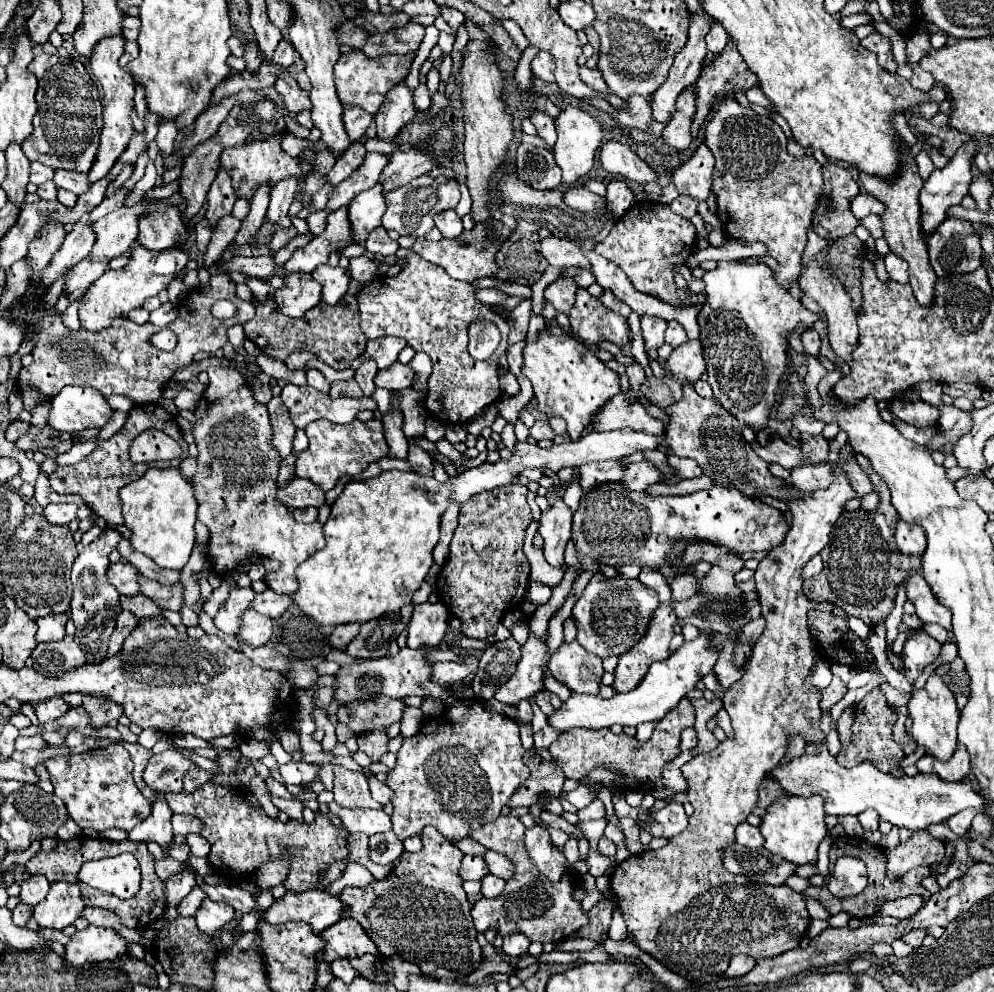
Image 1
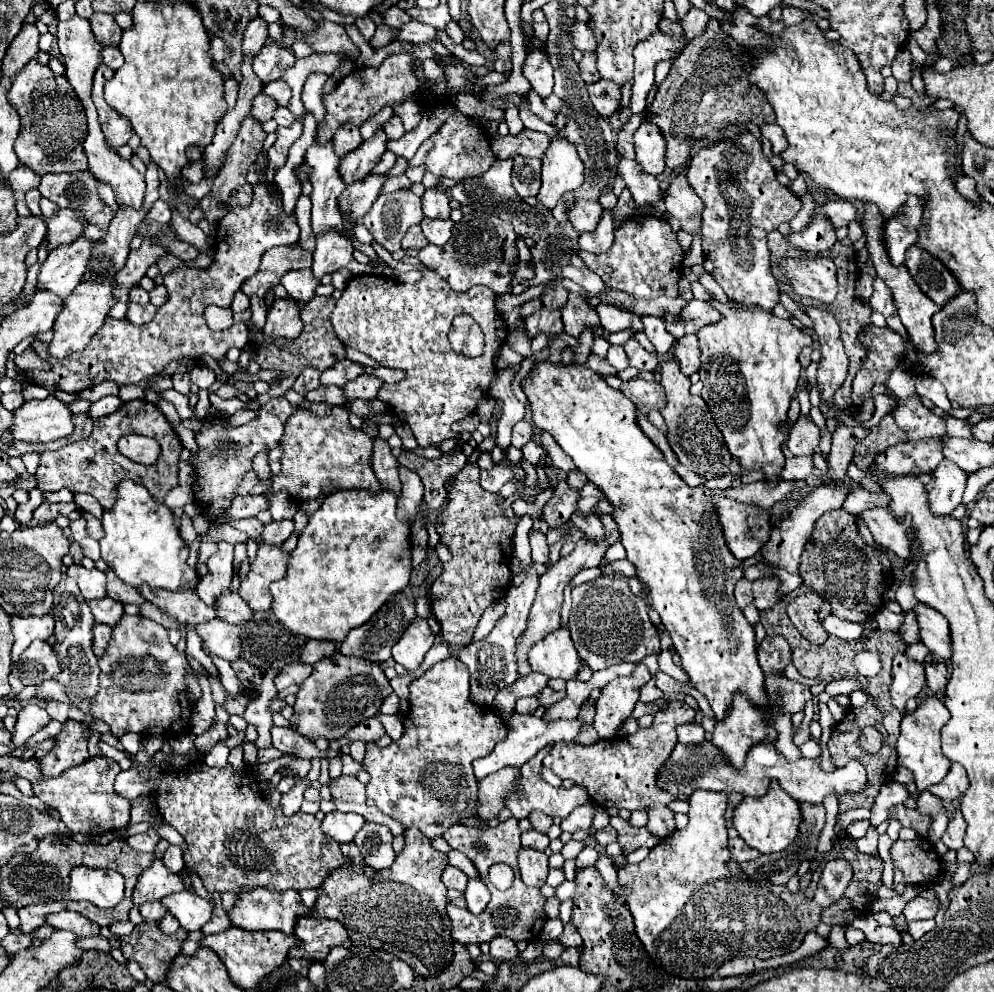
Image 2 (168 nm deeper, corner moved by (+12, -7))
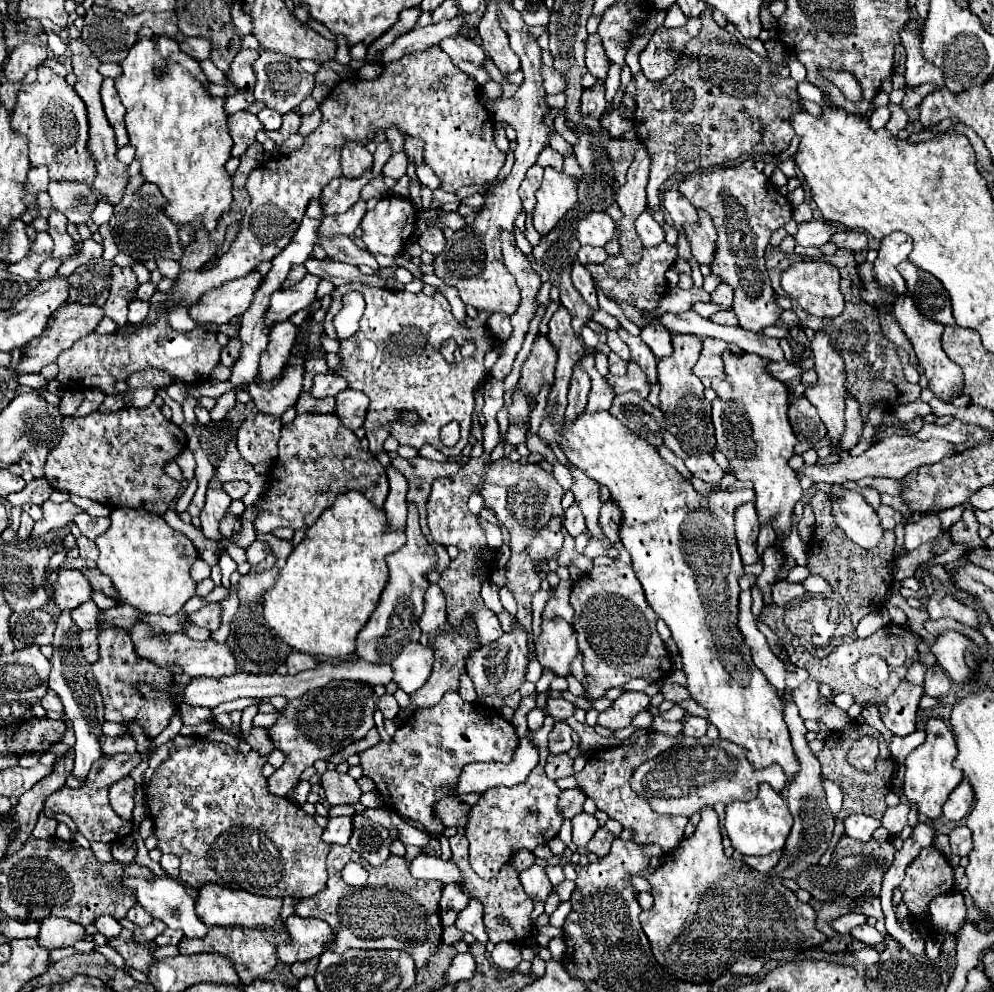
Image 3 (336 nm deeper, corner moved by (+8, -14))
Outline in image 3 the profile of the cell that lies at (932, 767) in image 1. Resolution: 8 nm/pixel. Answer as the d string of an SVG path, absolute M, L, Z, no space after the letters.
M964 779L952 791L952 795L948 797L948 801L944 803L944 817L948 821L956 821L958 823L958 821L962 821L968 815L972 803L974 803L974 791L972 791L970 783Z

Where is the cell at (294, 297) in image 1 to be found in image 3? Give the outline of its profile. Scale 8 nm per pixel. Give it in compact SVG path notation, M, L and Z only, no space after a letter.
M280 321L270 329L268 337L270 341L268 341L266 351L260 357L260 369L258 369L256 383L270 383L282 373L284 363L296 339L296 327L290 321Z

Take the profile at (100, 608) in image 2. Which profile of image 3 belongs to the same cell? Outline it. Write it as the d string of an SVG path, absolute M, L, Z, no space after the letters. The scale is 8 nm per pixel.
M84 601L80 607L70 611L70 617L80 629L92 629L98 627L98 613L100 609L96 607L94 601Z

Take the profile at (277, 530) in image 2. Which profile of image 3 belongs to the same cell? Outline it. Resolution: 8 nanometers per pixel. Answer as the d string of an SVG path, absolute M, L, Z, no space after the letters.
M256 539L256 541L250 543L248 549L246 549L246 561L254 567L254 565L260 563L268 553L270 553L270 547L266 547L266 543L262 543L262 541Z

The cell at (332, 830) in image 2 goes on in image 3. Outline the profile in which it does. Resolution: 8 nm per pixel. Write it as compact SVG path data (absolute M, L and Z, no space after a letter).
M330 817L322 833L322 841L328 845L332 843L346 845L350 841L350 835L352 835L352 817Z

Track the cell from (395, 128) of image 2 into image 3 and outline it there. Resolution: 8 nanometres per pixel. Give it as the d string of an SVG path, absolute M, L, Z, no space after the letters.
M380 143L378 149L376 149L376 153L374 153L374 165L372 165L373 178L378 177L382 173L382 167L390 159L390 155L392 155L390 145L388 143Z

